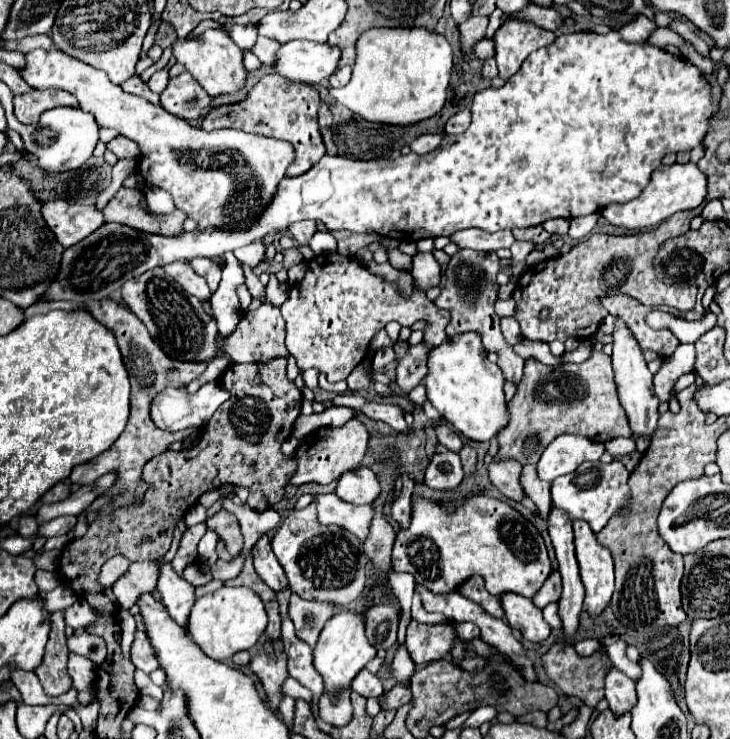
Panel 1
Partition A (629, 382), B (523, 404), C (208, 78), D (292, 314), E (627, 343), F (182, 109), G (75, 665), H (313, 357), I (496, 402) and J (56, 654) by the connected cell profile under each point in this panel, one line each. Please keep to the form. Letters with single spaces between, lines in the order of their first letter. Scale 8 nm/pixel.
A E
B
C
D H
F
G
I
J

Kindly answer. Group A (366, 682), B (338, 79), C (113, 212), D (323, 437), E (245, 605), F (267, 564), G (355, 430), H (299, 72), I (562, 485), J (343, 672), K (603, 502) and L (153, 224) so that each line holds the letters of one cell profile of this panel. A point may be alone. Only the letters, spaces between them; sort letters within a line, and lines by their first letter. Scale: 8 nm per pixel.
A
B
C L
D G
E
F
H
I K
J

